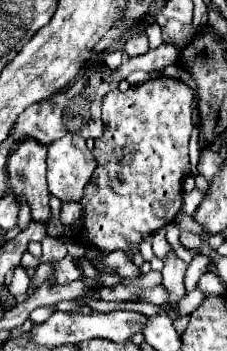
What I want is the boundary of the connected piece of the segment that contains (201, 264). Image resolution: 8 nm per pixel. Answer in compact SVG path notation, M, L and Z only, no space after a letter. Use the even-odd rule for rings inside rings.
M195 255L193 261L191 261L189 267L187 267L187 273L185 273L185 289L187 289L187 293L197 287L199 277L201 277L207 269L209 269L209 259L207 259L205 255Z

